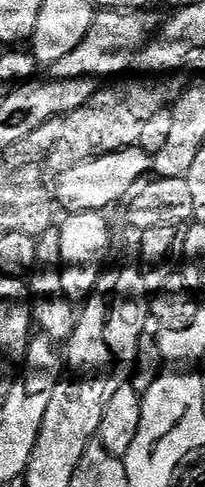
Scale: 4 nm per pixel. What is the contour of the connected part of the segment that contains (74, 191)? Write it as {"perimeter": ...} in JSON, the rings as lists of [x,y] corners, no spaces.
{"perimeter":[[[143,147],[124,148],[57,173],[56,184],[52,186],[53,197],[57,207],[61,207],[65,213],[105,211],[118,200],[123,201],[133,191],[132,186],[142,176],[147,177],[153,168],[153,157]]]}

